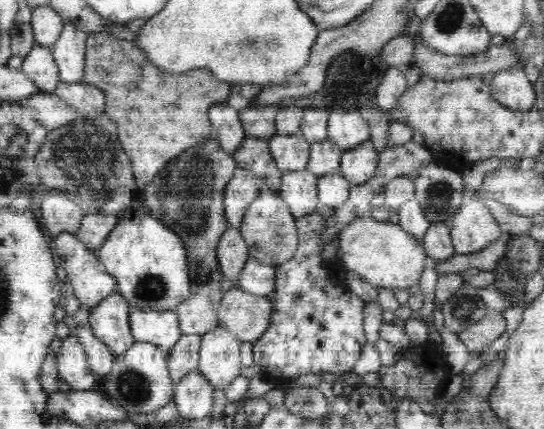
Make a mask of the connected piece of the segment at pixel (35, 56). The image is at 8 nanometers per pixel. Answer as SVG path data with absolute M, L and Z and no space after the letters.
M34 45L32 50L23 57L21 69L44 93L54 93L61 81L52 48L48 46Z

